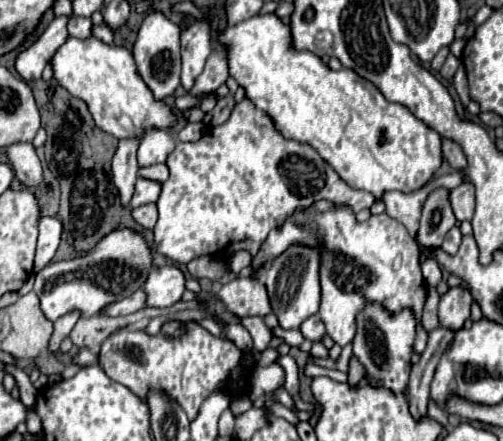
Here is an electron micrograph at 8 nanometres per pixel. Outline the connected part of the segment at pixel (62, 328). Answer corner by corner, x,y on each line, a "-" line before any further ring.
71,312
71,314
67,314
67,316
61,316
61,318
55,322
55,332
53,332
51,340
49,340
49,352
51,352
51,354
55,354
55,352
59,350
59,344
69,336
69,332
71,332
71,328
75,326
77,320
79,320
79,312

